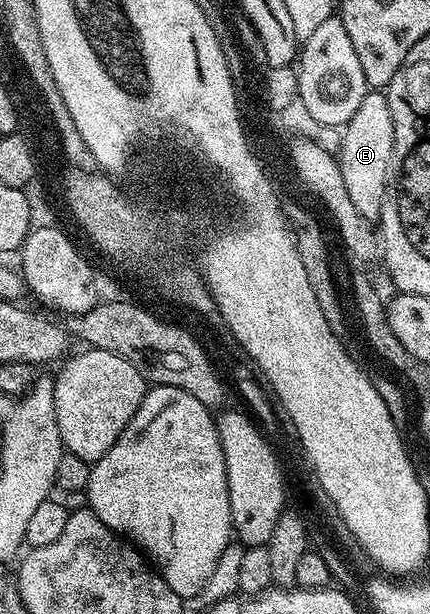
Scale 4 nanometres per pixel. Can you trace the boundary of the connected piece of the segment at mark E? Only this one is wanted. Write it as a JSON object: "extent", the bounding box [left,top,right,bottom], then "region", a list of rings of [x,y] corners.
{"extent":[338,91,394,222],"region":[[[369,91],[362,99],[358,111],[343,126],[338,160],[342,179],[346,179],[346,191],[366,220],[375,222],[382,211],[384,196],[388,190],[392,172],[392,152],[394,151],[394,119],[390,115],[390,103],[380,91]]]}

